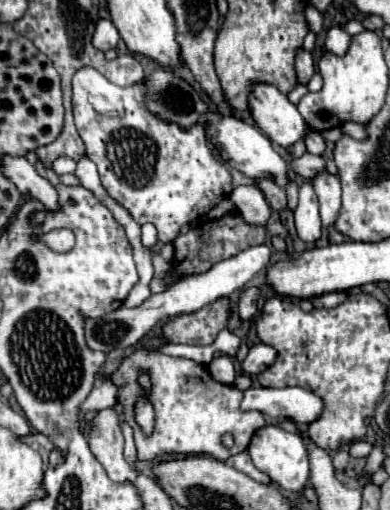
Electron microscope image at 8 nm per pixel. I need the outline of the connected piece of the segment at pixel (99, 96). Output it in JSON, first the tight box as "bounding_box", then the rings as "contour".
{"bounding_box":[72,67,232,243],"contour":[[[82,67],[72,79],[72,89],[76,127],[86,145],[86,157],[98,167],[104,189],[132,215],[136,223],[152,223],[158,229],[160,243],[172,243],[188,223],[200,221],[216,203],[232,193],[232,177],[224,163],[220,163],[212,153],[204,135],[204,127],[194,125],[192,129],[184,131],[176,123],[166,123],[156,115],[150,115],[142,103],[142,83],[120,87],[110,83],[94,67]]]}

